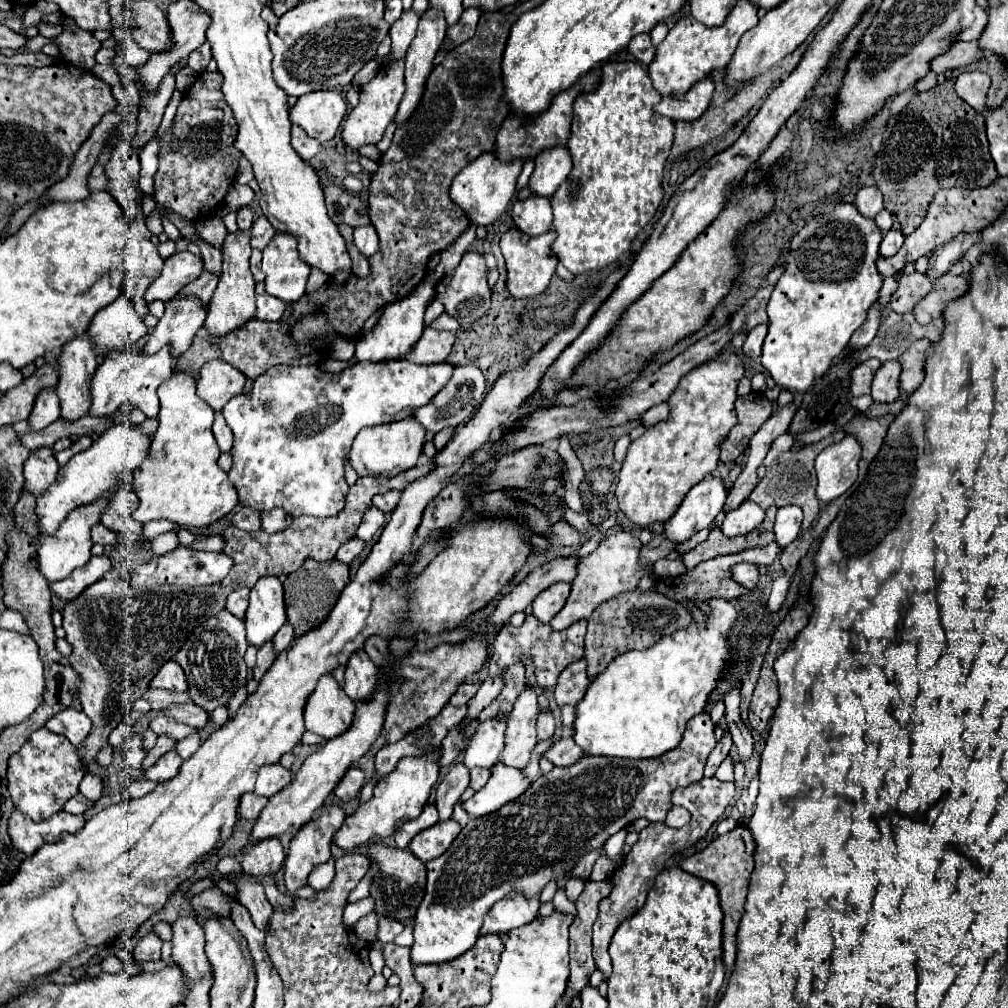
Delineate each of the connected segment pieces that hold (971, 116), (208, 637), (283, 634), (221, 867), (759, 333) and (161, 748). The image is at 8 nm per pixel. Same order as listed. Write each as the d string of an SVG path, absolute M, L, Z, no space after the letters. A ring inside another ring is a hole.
M954 78L944 80L928 92L914 94L906 110L888 120L872 178L876 188L884 194L884 208L896 216L904 236L914 232L924 220L928 204L938 190L980 188L998 178L988 152L984 118L966 102L958 100ZM912 178L918 178L918 182L912 182Z
M226 608L218 614L198 624L190 638L176 654L176 662L182 666L188 680L188 696L194 704L204 708L206 712L216 710L218 706L226 706L230 698L248 682L248 666L244 662L244 652L248 648L244 622L236 618Z
M284 624L284 628L280 628L280 632L276 632L276 636L272 638L272 644L274 644L274 652L280 654L284 652L294 640L294 632L292 632L292 626L290 624Z
M224 857L218 863L217 871L222 875L226 875L230 872L242 872L242 868L235 857Z
M760 324L756 326L756 330L752 330L748 336L746 336L746 342L742 346L744 354L750 356L750 358L758 358L762 354L762 344L764 344L764 338L768 334L768 324Z
M160 736L158 742L156 742L156 746L148 752L146 760L142 762L142 770L148 770L160 756L164 756L168 750L172 750L174 744L176 744L176 742L172 742L172 738L168 738L168 736Z

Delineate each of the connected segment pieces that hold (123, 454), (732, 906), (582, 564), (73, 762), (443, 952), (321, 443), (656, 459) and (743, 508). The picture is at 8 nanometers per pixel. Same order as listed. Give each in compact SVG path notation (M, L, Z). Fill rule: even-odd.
M124 422L124 424L114 424L88 450L70 458L68 464L60 468L56 484L52 484L52 488L48 488L48 492L44 492L40 500L36 500L38 502L36 514L40 518L40 528L42 528L40 536L54 532L64 520L64 516L68 516L68 512L72 512L74 508L92 504L102 494L116 488L124 480L124 476L132 474L148 458L150 442L152 436L148 436L140 426L132 426Z
M738 826L732 832L716 838L702 852L686 858L680 864L682 870L716 884L716 888L722 892L720 902L724 908L724 964L726 964L728 972L734 968L734 960L736 960L736 932L738 932L738 924L744 916L744 902L746 902L746 894L748 894L750 874L754 870L752 856L754 856L754 840L750 836L750 830L746 826Z
M620 532L620 534L604 538L592 554L578 560L578 564L576 564L578 574L576 574L576 580L572 582L572 592L570 592L564 608L550 622L550 626L554 630L564 630L564 628L572 626L574 622L588 620L602 602L638 588L638 582L642 578L656 578L654 566L640 564L640 552L642 552L642 542L636 536L632 536L630 532Z
M40 728L30 734L28 742L16 754L10 756L8 788L14 806L38 822L60 812L64 802L78 794L78 784L84 778L84 774L86 772L70 740L50 732L48 728Z
M704 710L688 720L680 744L658 756L646 760L628 760L628 758L608 758L608 756L584 756L578 764L568 768L552 768L548 774L540 776L530 784L530 788L516 800L504 804L500 810L486 814L482 818L470 818L468 826L456 836L452 846L428 862L428 886L424 900L414 916L414 944L410 946L412 964L434 964L448 962L464 954L478 940L482 920L488 910L504 896L512 892L522 892L532 898L542 892L542 888L554 880L564 878L578 860L606 844L606 840L634 822L636 818L646 818L650 822L660 822L666 818L666 812L672 808L668 796L678 786L688 786L702 780L704 764L708 754L716 746L714 722L710 712Z
M408 360L388 362L356 362L352 368L330 374L314 366L278 364L258 376L250 394L234 396L222 410L228 426L234 432L230 482L238 492L242 506L258 512L270 508L284 508L290 516L334 516L344 506L348 484L344 480L344 456L350 450L356 434L366 426L388 424L410 418L416 408L428 404L436 392L450 380L454 366L430 364L418 366Z
M722 352L714 362L694 368L688 376L684 376L684 380L680 380L676 392L670 396L668 402L670 402L672 412L668 420L650 426L644 436L640 436L638 440L630 444L628 456L622 462L622 470L618 474L618 484L616 484L614 494L618 498L620 510L634 526L646 528L654 522L662 522L662 524L668 522L672 514L678 510L688 490L696 486L706 474L716 470L720 444L724 442L724 436L730 432L730 428L736 424L734 402L736 402L736 386L742 376L744 376L742 360L730 352Z
M746 500L744 504L740 504L740 508L730 510L726 514L720 530L728 538L744 536L752 532L756 526L760 526L762 520L764 520L764 510L758 504L752 504L750 500Z

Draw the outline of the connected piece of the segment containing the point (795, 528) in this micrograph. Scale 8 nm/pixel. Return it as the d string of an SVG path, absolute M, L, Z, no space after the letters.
M782 506L778 508L776 514L776 524L774 524L774 534L776 542L786 548L792 540L796 540L798 532L802 526L802 512L796 506Z

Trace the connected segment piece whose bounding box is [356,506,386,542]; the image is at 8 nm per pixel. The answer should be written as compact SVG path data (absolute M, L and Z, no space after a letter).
M370 506L370 508L368 508L368 512L364 514L364 518L362 518L362 522L360 522L360 526L358 526L358 530L356 530L356 538L360 538L360 540L368 542L368 540L378 532L378 530L382 530L384 522L386 522L384 512L382 512L382 510L378 510L376 506Z

